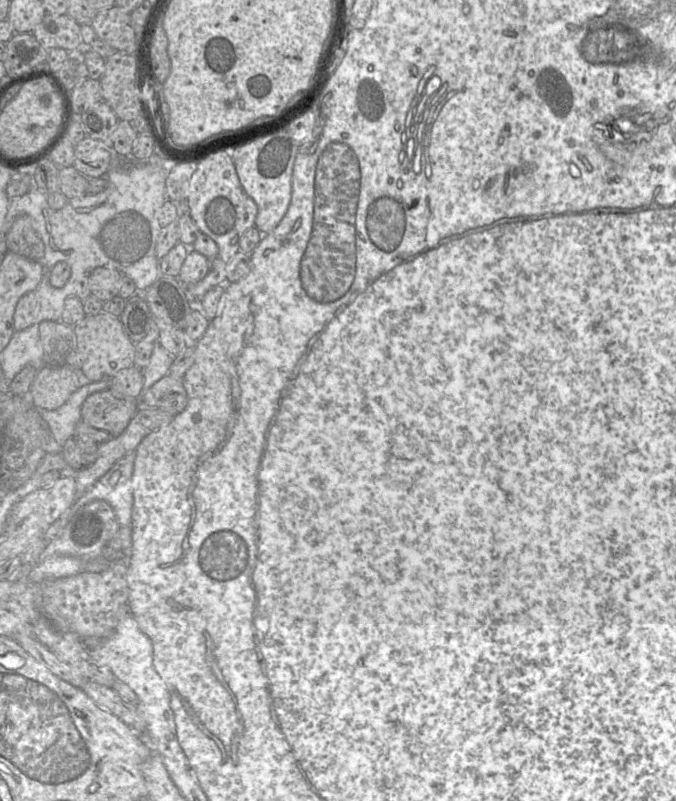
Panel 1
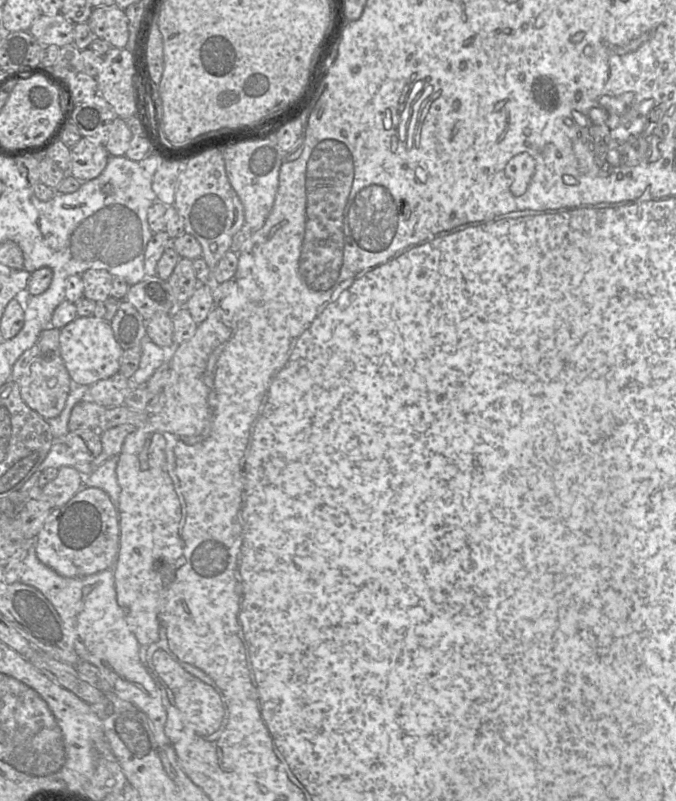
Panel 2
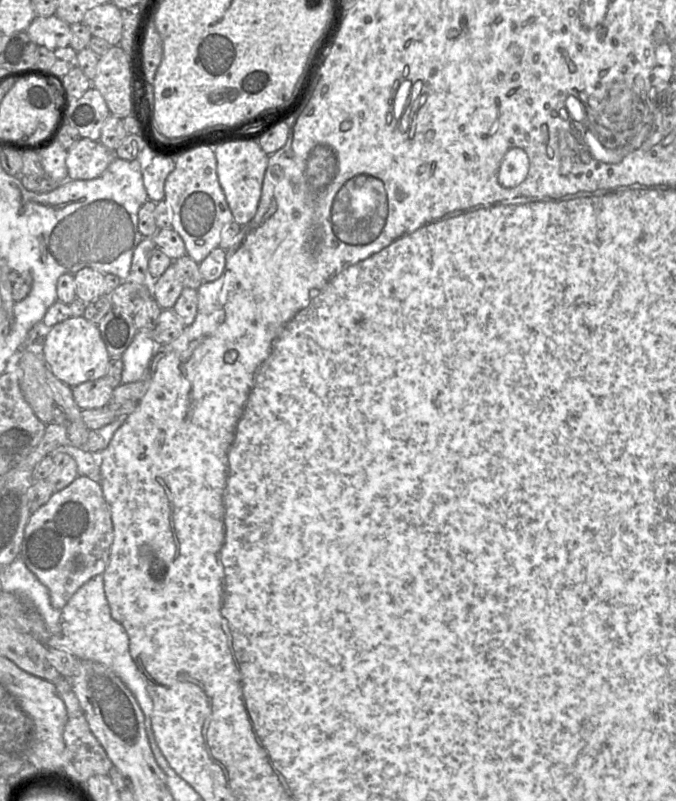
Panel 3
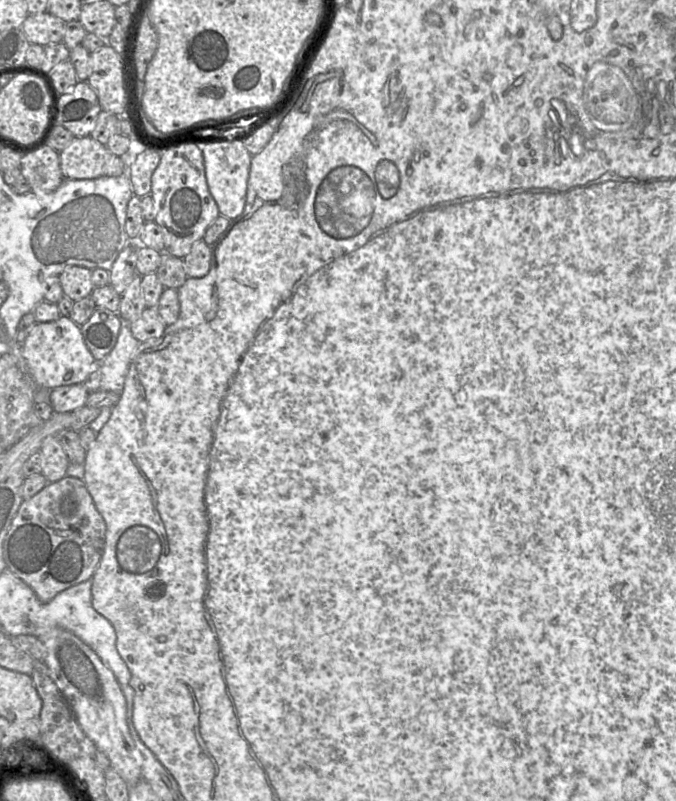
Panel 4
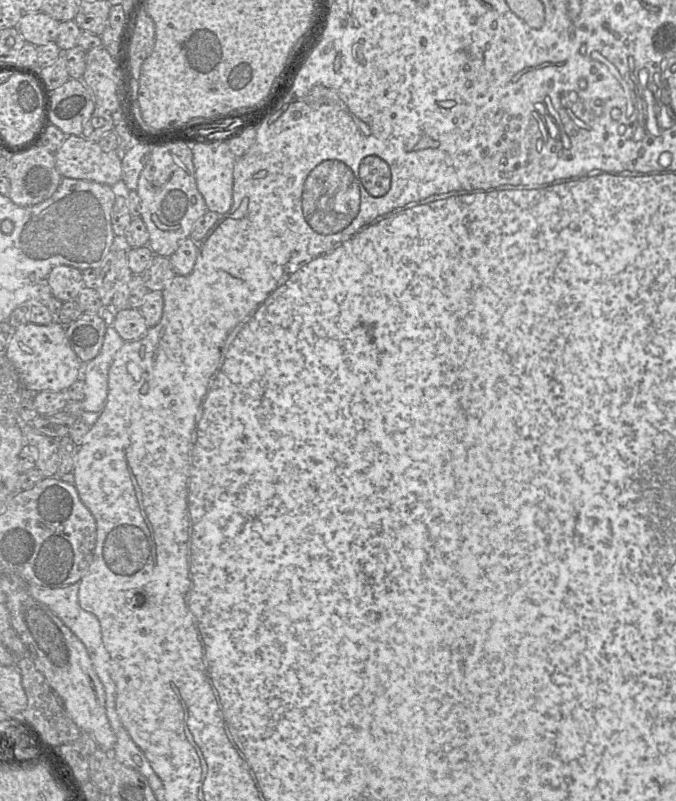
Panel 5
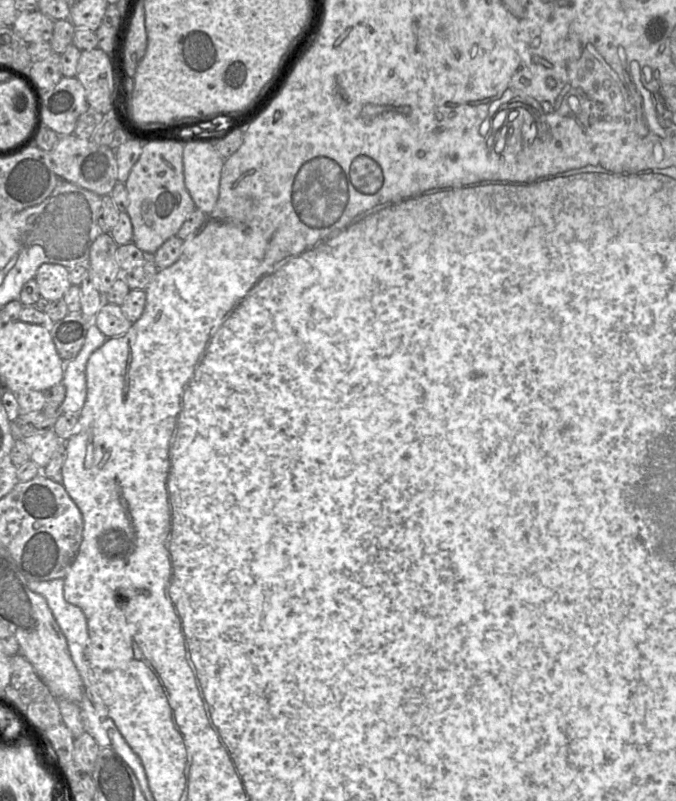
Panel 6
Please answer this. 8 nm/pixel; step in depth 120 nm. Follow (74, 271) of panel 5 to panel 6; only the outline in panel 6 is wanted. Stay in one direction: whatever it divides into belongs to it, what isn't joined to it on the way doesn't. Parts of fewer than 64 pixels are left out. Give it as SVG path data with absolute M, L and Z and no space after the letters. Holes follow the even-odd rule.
M42 264L34 277L41 297L49 302L63 299L72 285L69 281L68 271L59 264Z

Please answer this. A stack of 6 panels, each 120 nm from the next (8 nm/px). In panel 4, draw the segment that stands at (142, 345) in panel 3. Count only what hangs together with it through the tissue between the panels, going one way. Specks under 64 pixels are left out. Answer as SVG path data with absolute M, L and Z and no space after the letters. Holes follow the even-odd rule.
M122 321L117 343L109 357L100 364L101 388L114 393L122 392L129 366L142 345Z

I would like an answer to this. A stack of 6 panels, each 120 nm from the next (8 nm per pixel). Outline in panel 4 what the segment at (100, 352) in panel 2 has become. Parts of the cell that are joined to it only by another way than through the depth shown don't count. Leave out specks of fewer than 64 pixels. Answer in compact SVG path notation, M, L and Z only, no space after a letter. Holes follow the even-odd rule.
M65 316L52 322L35 323L22 341L21 350L28 374L36 386L48 390L82 384L91 373L100 369L99 362L84 343L80 326Z

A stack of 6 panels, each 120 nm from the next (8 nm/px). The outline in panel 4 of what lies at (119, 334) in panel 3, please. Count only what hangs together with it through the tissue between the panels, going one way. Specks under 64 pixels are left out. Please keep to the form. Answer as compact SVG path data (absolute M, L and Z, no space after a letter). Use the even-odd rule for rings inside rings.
M98 309L80 326L86 347L99 363L113 351L121 327L122 319L117 312Z

